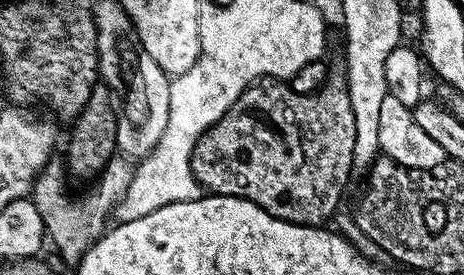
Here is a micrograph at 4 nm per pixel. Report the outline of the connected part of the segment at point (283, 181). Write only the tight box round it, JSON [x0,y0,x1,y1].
[192,68,354,227]

